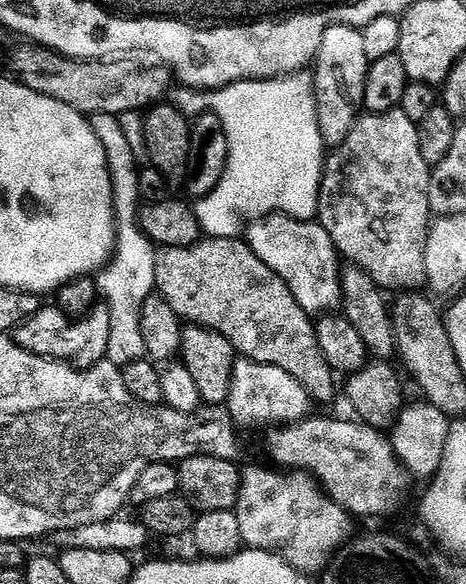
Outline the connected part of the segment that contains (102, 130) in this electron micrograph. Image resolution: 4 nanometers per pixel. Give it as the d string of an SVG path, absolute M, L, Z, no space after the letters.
M94 114L89 119L97 139L104 144L104 156L108 160L108 172L112 180L114 228L118 232L114 257L105 271L99 273L96 278L101 301L112 320L112 332L108 332L106 356L113 366L125 368L131 366L133 362L141 362L146 358L144 335L140 332L140 308L144 308L144 300L148 300L155 293L154 277L158 256L154 243L147 238L142 225L138 222L138 212L142 202L138 179L139 159L128 145L117 115Z

